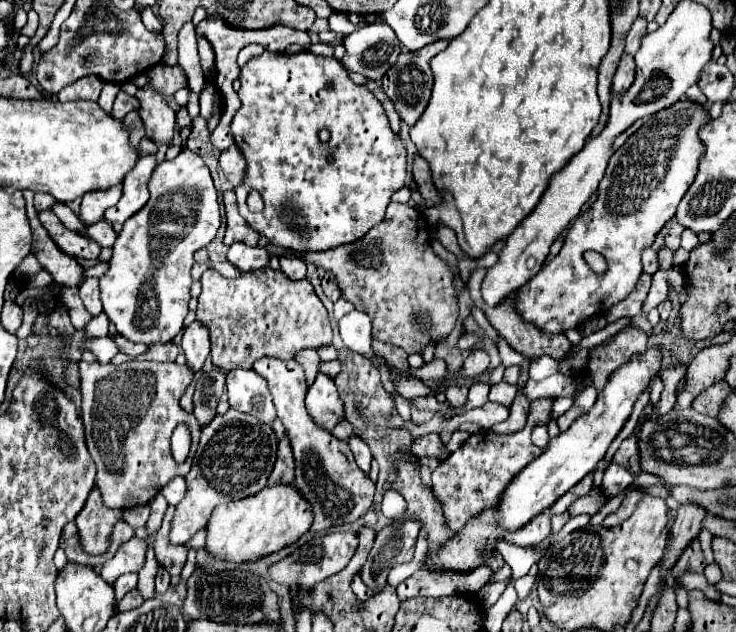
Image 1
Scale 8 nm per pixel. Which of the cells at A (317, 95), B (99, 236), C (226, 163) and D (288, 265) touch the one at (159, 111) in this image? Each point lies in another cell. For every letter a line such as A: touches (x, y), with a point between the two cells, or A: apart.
A: apart
B: apart
C: apart
D: apart

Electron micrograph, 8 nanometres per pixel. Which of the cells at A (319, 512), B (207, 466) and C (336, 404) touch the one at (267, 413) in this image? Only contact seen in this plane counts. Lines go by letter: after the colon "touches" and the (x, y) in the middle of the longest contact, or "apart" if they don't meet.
A: touches (268, 389)
B: touches (251, 415)
C: apart

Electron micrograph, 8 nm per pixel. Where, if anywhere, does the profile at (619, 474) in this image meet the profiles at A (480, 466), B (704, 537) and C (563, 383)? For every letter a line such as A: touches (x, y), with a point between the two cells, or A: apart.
A: apart
B: apart
C: apart

